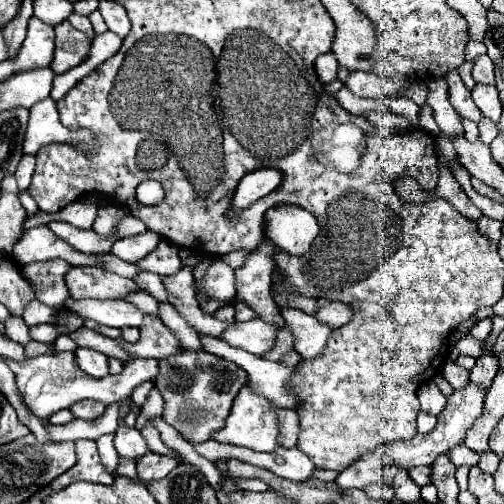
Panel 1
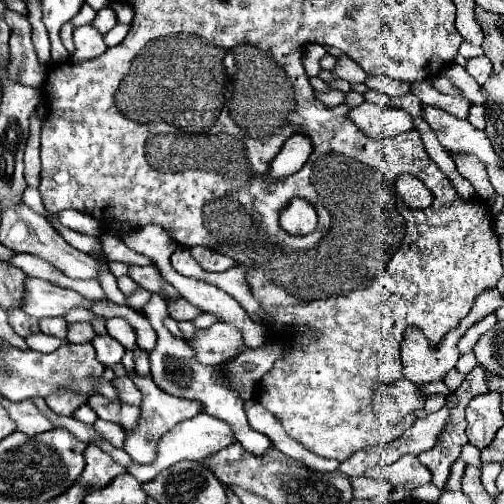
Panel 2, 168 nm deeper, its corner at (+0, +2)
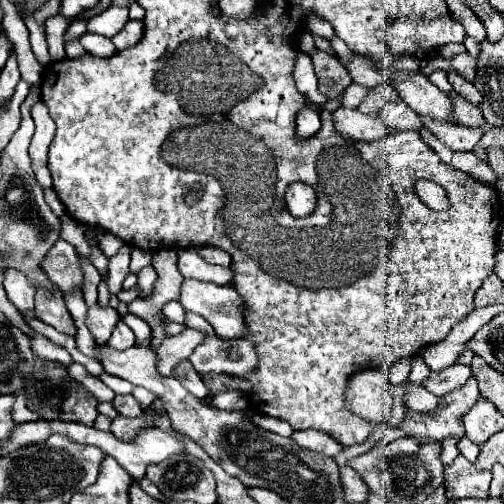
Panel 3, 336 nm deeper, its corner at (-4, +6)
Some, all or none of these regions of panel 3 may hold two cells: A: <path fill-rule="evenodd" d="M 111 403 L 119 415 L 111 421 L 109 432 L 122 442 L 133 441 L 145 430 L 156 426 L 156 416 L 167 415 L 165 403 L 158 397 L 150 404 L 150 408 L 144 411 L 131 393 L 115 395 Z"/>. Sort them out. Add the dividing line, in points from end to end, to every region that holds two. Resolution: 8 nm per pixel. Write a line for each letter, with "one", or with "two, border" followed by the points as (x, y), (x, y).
A: two, border (143, 413), (135, 416), (118, 415)

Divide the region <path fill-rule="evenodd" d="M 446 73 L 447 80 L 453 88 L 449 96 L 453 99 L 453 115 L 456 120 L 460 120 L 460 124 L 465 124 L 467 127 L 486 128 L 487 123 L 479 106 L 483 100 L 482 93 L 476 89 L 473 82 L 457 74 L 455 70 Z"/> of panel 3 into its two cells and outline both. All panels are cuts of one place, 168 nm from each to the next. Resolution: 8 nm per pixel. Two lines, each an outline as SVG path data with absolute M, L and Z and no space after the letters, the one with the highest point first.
M455 70L446 71L447 80L450 82L453 88L453 92L462 96L468 102L479 105L483 100L483 95L476 89L473 82L470 82L464 78L464 76L457 74Z
M453 91L449 92L449 96L452 97L454 103L453 115L456 120L460 120L460 124L465 124L467 127L486 128L487 123L479 105L468 102Z

